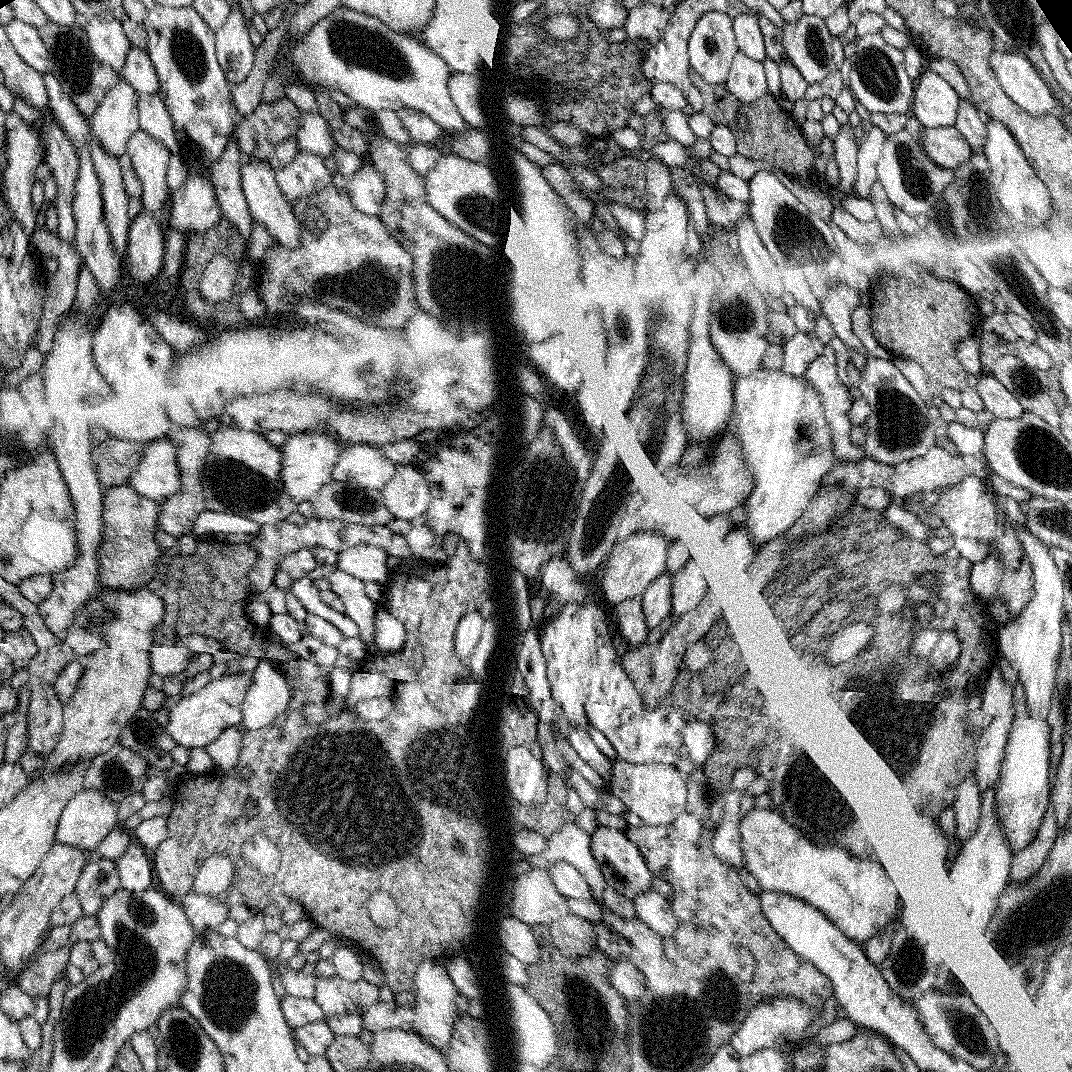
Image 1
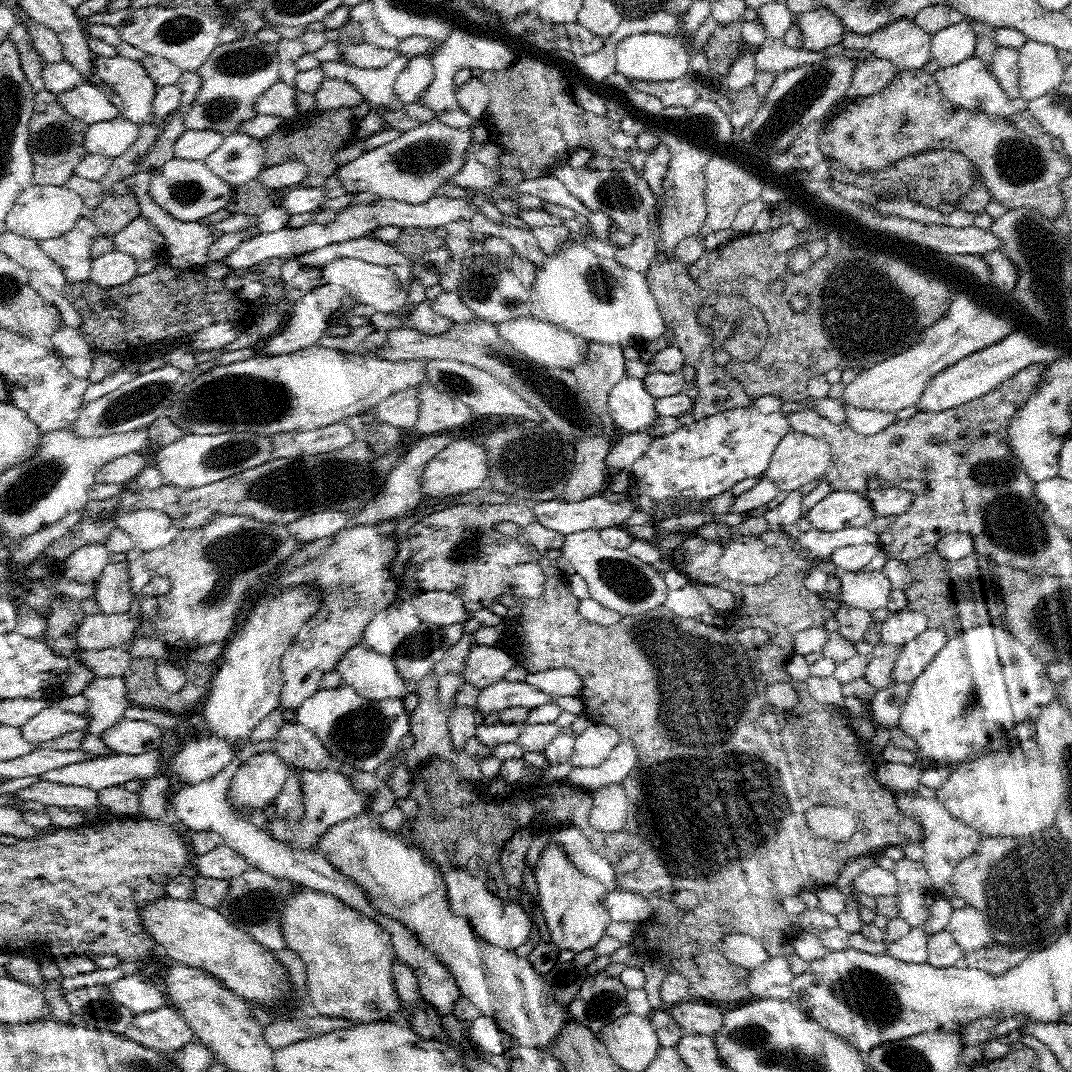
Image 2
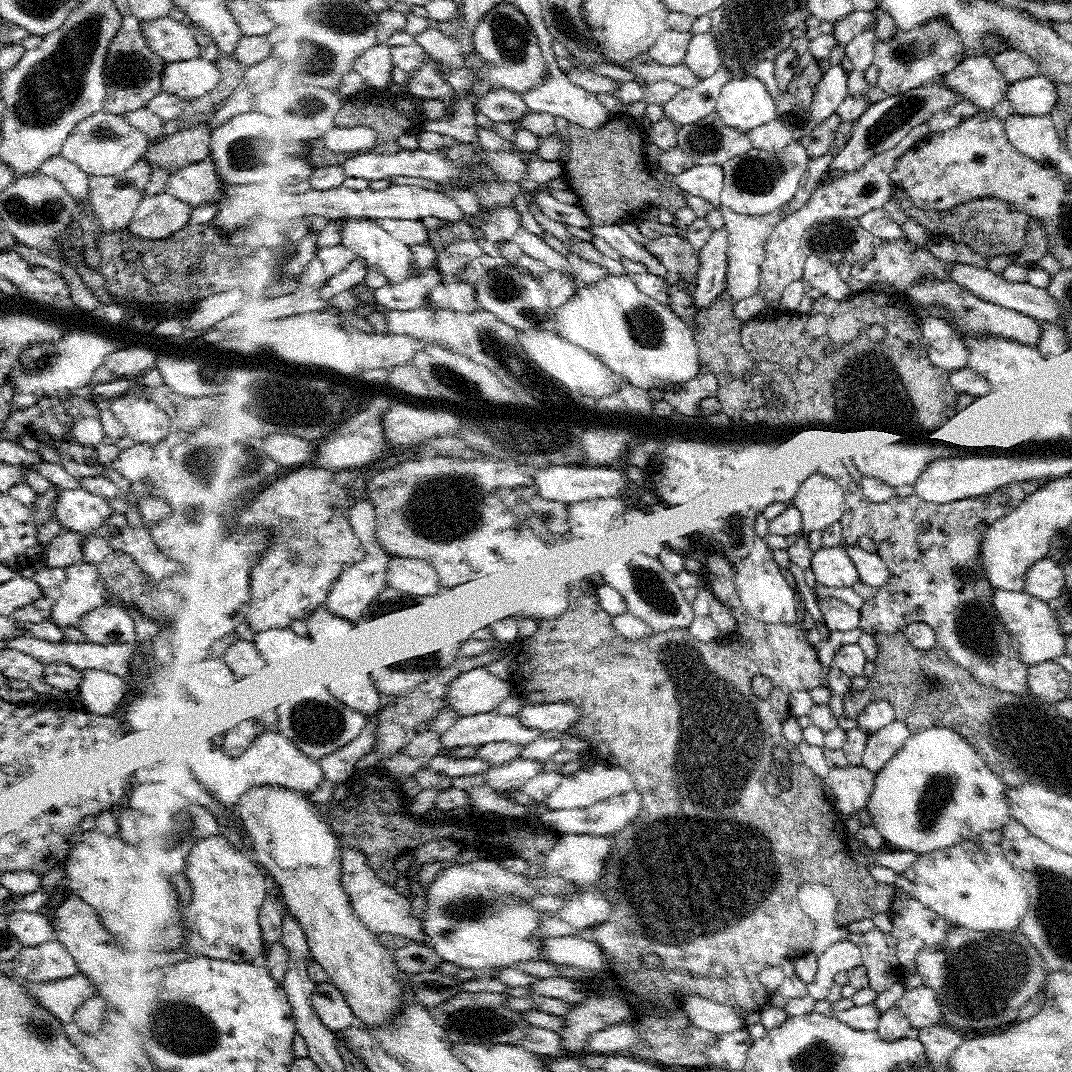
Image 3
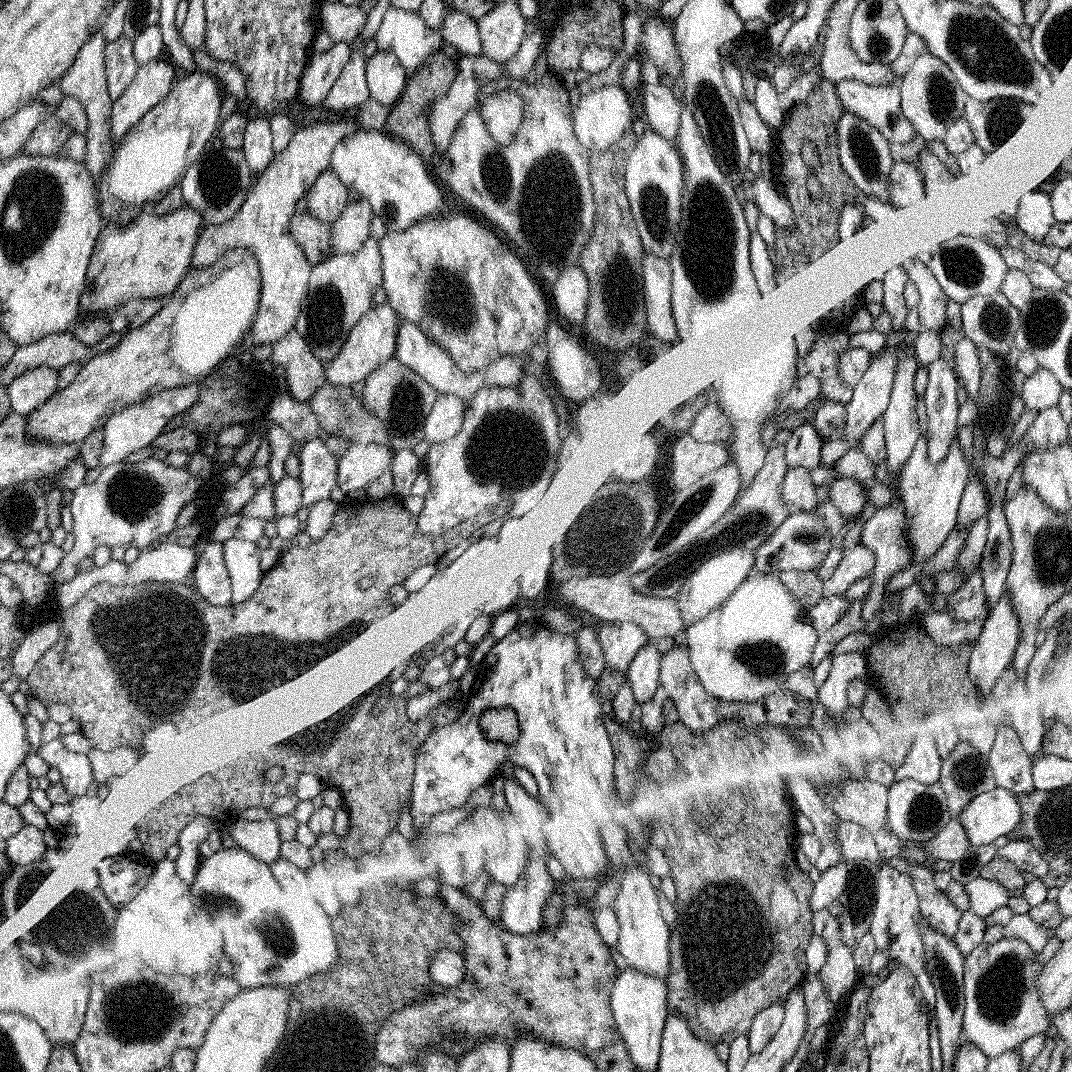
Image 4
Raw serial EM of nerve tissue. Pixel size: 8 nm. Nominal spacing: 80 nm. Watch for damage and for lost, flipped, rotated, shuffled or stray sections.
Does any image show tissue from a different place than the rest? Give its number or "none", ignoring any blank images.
none

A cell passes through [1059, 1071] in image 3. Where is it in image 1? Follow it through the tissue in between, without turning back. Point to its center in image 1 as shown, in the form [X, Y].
[229, 994]

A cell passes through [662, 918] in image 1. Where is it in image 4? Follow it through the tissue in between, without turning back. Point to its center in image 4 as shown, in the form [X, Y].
[523, 913]

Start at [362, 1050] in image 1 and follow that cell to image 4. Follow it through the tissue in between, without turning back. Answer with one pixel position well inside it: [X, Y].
[26, 848]

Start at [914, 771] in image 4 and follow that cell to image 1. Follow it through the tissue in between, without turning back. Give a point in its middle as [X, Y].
[997, 399]

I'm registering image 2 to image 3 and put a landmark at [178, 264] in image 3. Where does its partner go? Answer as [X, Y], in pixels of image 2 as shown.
[145, 308]

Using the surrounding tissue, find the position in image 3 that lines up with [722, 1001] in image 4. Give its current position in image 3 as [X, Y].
[916, 405]

